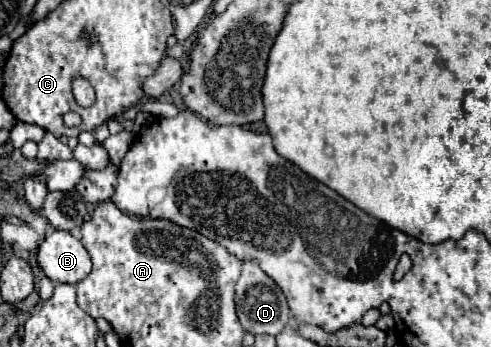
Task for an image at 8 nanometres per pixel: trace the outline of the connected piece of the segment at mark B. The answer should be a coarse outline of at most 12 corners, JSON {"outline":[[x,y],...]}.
{"outline":[[66,230],[38,250],[44,274],[76,284],[92,270],[88,250]]}

